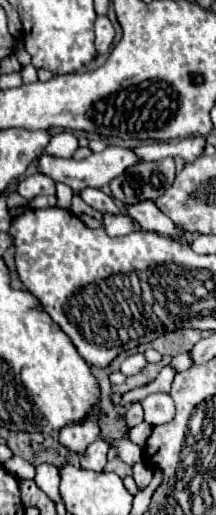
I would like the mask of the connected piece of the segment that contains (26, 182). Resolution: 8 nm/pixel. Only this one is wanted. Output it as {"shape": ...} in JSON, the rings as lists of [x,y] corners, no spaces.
{"shape":[[[36,173],[36,175],[28,175],[28,177],[20,179],[16,183],[16,193],[20,193],[26,201],[30,201],[36,195],[54,195],[56,193],[56,185],[46,175]]]}

